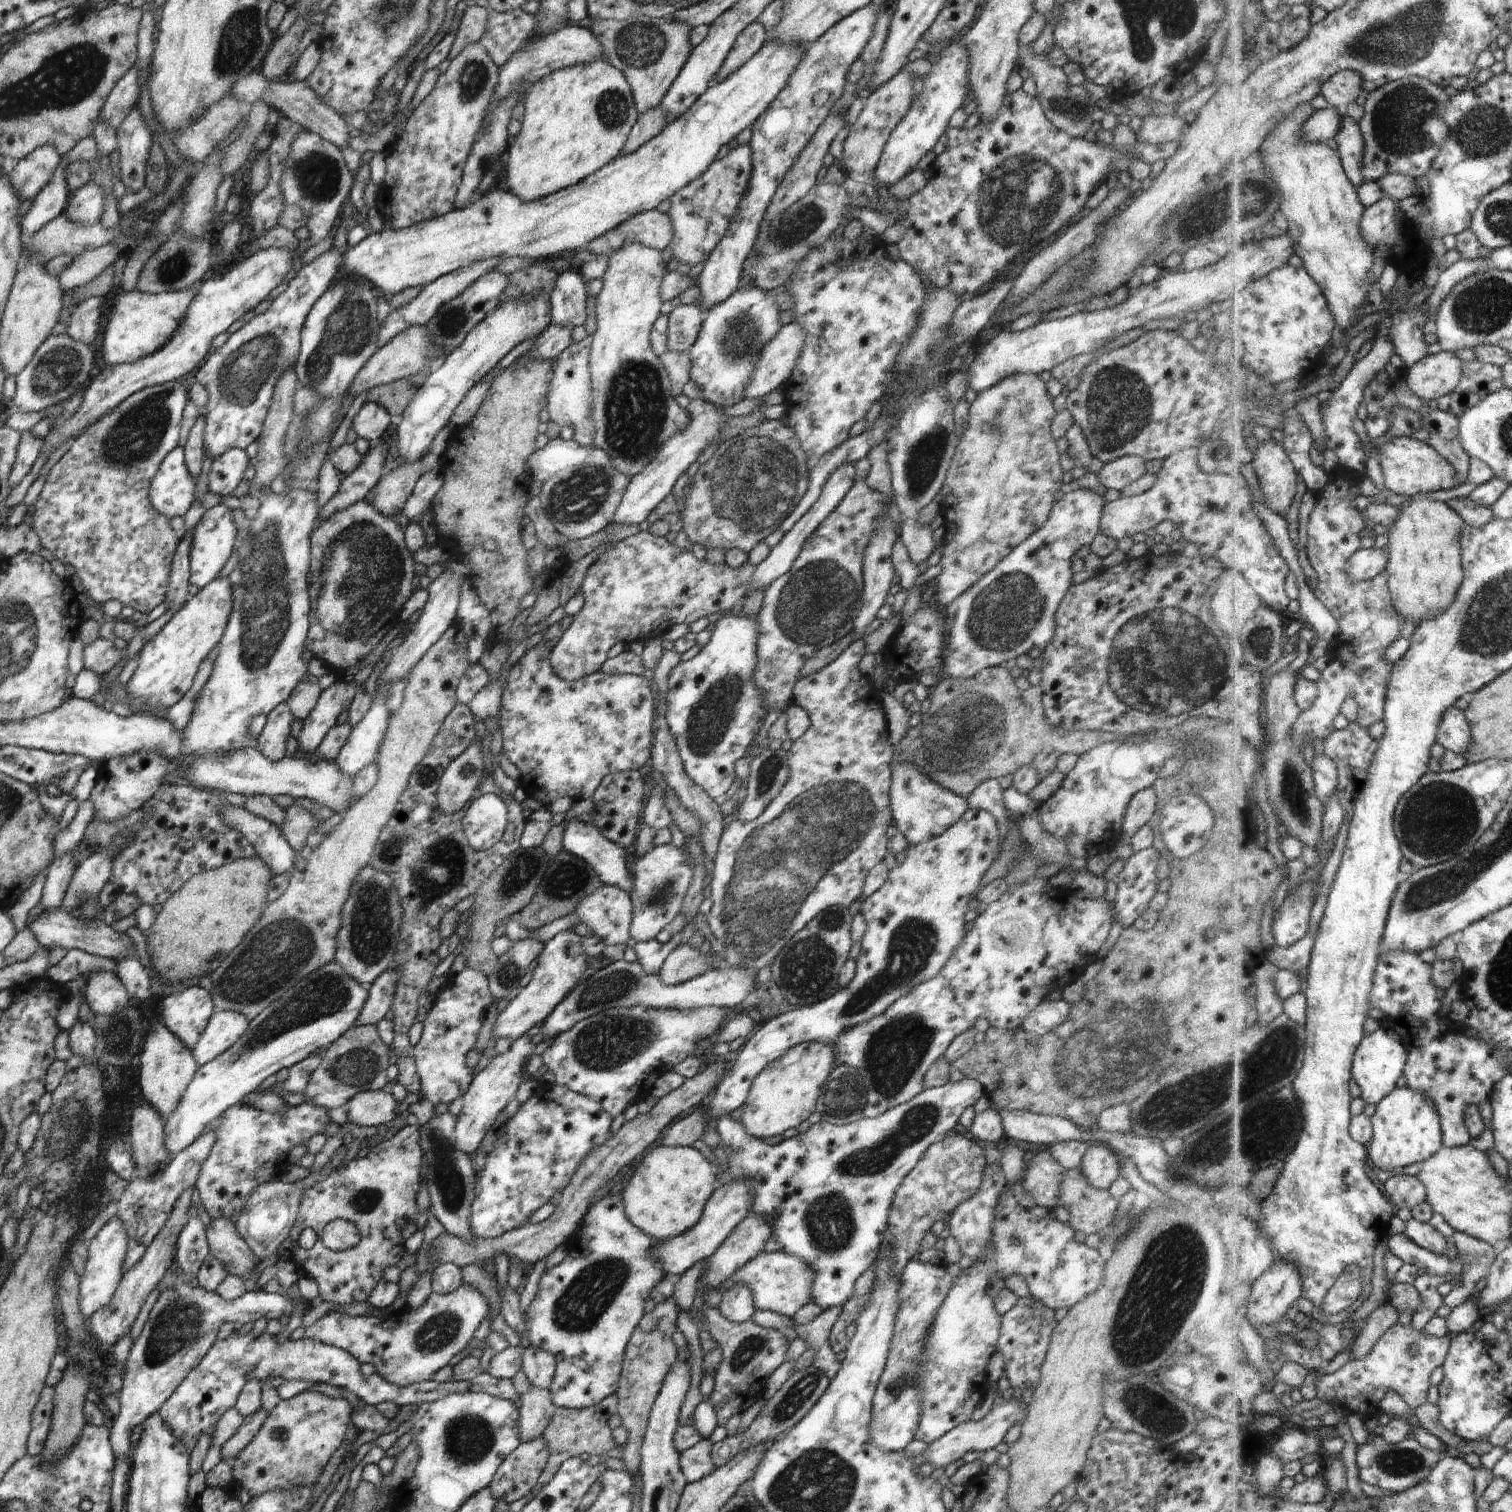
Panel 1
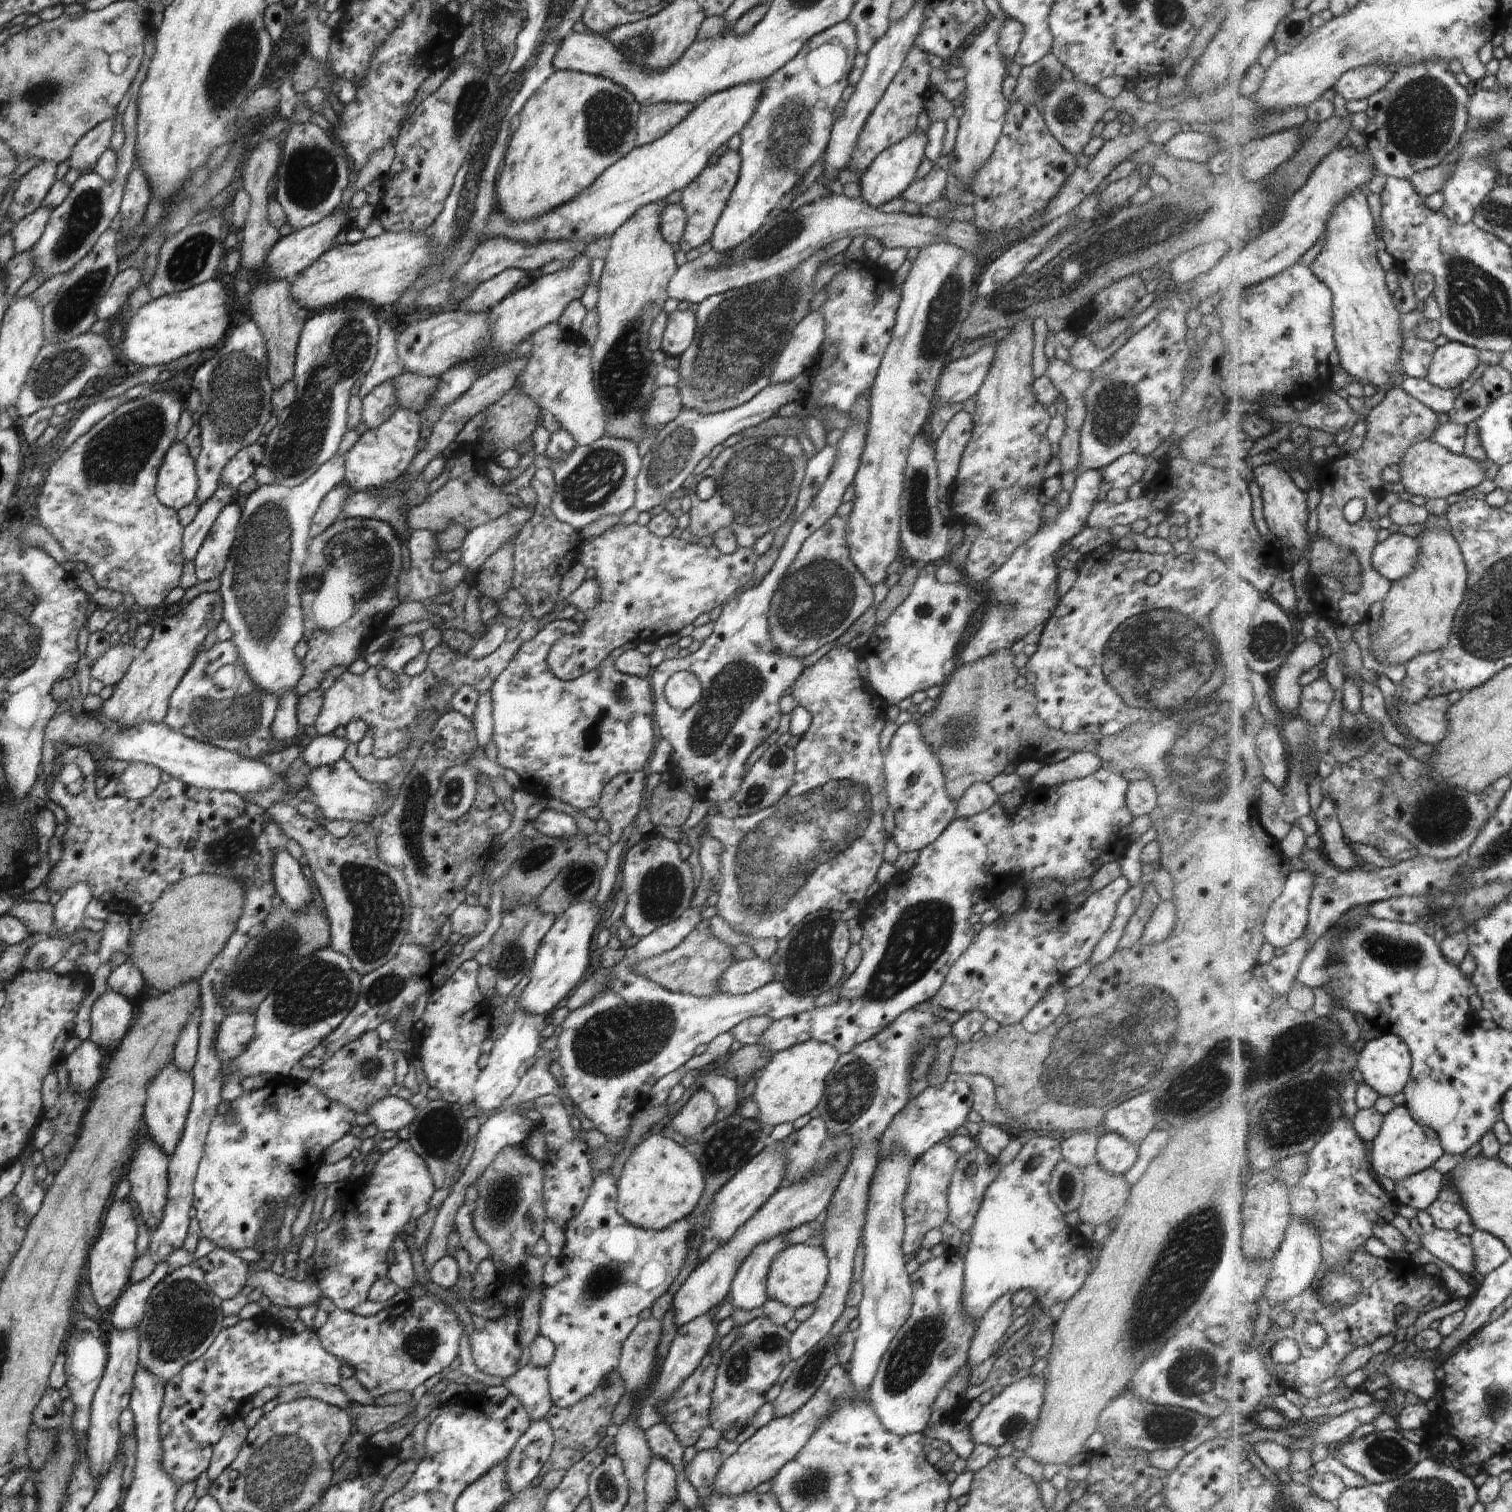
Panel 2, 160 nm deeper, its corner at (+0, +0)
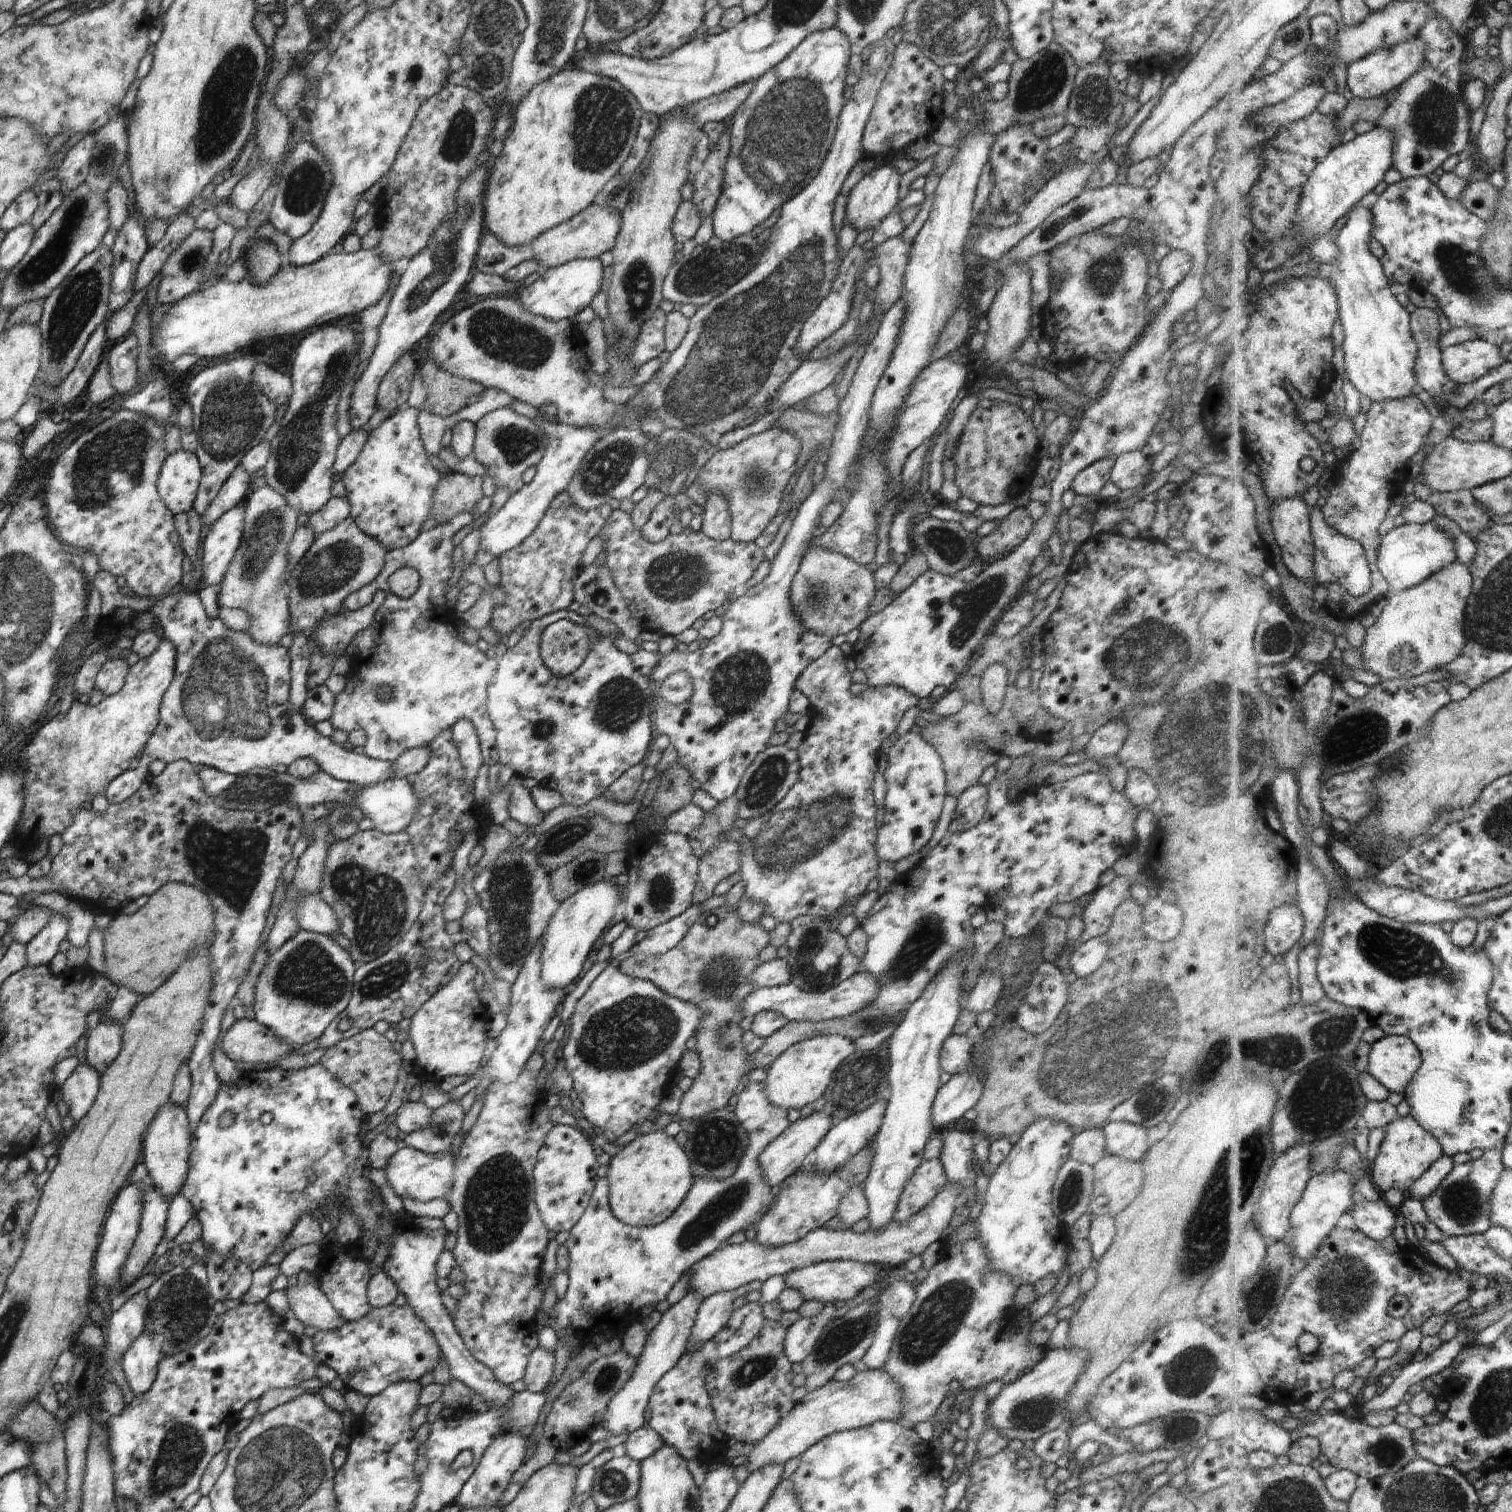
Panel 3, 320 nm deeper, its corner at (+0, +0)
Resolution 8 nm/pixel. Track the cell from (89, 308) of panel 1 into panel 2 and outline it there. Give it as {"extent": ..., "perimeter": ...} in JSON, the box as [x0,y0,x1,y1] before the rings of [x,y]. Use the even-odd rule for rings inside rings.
{"extent":[96,267,143,320],"perimeter":[[[128,267],[120,271],[96,307],[97,320],[117,316],[122,309],[126,309],[127,298],[142,284],[143,272],[140,269]]]}

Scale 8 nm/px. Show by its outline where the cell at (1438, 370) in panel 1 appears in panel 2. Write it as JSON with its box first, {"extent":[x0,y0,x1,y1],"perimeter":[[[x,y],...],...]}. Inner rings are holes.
{"extent":[1429,341,1482,389],"perimeter":[[[1450,341],[1435,352],[1429,378],[1436,386],[1454,389],[1462,386],[1482,364],[1480,349]]]}

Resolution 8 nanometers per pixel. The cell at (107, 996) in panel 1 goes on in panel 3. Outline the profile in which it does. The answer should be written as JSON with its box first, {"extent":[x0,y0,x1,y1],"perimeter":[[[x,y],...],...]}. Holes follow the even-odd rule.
{"extent":[85,1023,122,1076],"perimeter":[[[100,1023],[91,1032],[85,1050],[86,1063],[100,1076],[108,1070],[108,1067],[120,1054],[121,1036],[122,1030],[120,1025]]]}

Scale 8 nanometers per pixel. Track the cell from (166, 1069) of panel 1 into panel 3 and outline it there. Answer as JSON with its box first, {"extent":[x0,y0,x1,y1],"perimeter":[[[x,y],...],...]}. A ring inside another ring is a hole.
{"extent":[140,1102,191,1202],"perimeter":[[[170,1102],[156,1113],[143,1136],[140,1156],[148,1170],[149,1183],[170,1202],[180,1194],[187,1179],[191,1153],[190,1138],[191,1130],[187,1112]]]}

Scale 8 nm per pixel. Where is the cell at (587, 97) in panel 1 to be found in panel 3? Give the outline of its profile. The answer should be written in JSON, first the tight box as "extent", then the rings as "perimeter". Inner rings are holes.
{"extent":[483,68,643,247],"perimeter":[[[580,68],[576,70],[561,69],[560,72],[553,74],[548,80],[533,86],[532,90],[529,90],[529,93],[524,95],[524,98],[514,109],[513,125],[503,143],[500,156],[490,162],[491,165],[487,172],[488,176],[483,194],[483,228],[485,232],[499,238],[501,243],[509,247],[522,246],[535,241],[543,232],[562,224],[596,202],[606,183],[618,174],[623,162],[628,158],[637,135],[640,117],[643,113],[633,94],[630,94],[618,80],[601,74],[589,73]]]}

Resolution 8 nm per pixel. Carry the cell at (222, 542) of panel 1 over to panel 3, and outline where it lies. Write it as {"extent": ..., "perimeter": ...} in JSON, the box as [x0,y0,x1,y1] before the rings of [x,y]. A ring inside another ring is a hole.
{"extent":[202,505,245,586],"perimeter":[[[236,505],[212,524],[202,542],[202,570],[208,586],[222,582],[243,537],[245,508]]]}

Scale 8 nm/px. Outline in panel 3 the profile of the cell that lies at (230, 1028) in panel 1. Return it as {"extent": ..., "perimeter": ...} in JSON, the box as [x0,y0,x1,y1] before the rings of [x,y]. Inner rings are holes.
{"extent":[222,1019,293,1064],"perimeter":[[[238,1019],[222,1037],[223,1051],[234,1062],[268,1064],[287,1057],[293,1046],[256,1019]]]}

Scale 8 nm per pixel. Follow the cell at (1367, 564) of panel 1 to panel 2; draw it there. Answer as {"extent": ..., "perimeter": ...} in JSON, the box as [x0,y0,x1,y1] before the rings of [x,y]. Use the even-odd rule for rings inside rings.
{"extent":[1375,533,1424,582],"perimeter":[[[1394,533],[1376,547],[1375,567],[1392,582],[1404,581],[1418,568],[1424,549],[1418,536]]]}

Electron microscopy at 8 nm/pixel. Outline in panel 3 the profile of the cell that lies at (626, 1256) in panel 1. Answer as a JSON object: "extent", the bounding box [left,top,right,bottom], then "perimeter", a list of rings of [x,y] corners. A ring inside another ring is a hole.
{"extent":[551,1081,791,1352],"perimeter":[[[750,1081],[746,1084],[746,1087],[740,1094],[737,1094],[734,1103],[734,1114],[736,1118],[740,1121],[740,1124],[744,1127],[744,1130],[748,1133],[749,1141],[744,1150],[744,1154],[742,1158],[738,1161],[736,1170],[732,1176],[723,1179],[715,1179],[715,1178],[704,1178],[704,1177],[693,1177],[692,1186],[690,1190],[688,1190],[688,1194],[682,1200],[681,1205],[674,1211],[672,1216],[669,1216],[667,1219],[664,1219],[664,1222],[657,1224],[656,1226],[649,1227],[633,1227],[632,1225],[625,1225],[623,1222],[620,1222],[613,1214],[609,1205],[609,1186],[607,1178],[598,1178],[595,1182],[595,1187],[592,1193],[592,1196],[589,1200],[589,1205],[586,1207],[584,1214],[580,1217],[580,1220],[569,1230],[570,1236],[566,1240],[565,1248],[568,1249],[570,1255],[570,1263],[568,1268],[568,1286],[563,1300],[558,1300],[555,1304],[556,1310],[558,1311],[558,1316],[556,1321],[552,1319],[551,1324],[553,1329],[562,1329],[564,1334],[566,1334],[566,1338],[568,1339],[569,1344],[569,1352],[571,1352],[572,1347],[576,1342],[579,1342],[580,1349],[591,1343],[591,1340],[594,1336],[599,1335],[602,1331],[608,1331],[609,1333],[614,1333],[615,1335],[621,1336],[624,1331],[637,1319],[640,1318],[640,1311],[644,1306],[656,1305],[659,1301],[666,1300],[668,1296],[668,1292],[672,1290],[672,1286],[682,1278],[682,1275],[686,1271],[690,1271],[691,1268],[699,1261],[702,1260],[705,1256],[712,1254],[714,1251],[717,1251],[722,1246],[726,1245],[728,1238],[732,1236],[732,1234],[736,1234],[736,1232],[745,1232],[749,1228],[752,1228],[753,1225],[756,1226],[757,1222],[761,1219],[762,1212],[764,1210],[762,1208],[766,1208],[770,1202],[772,1202],[772,1198],[774,1196],[775,1190],[771,1189],[771,1186],[767,1183],[767,1180],[764,1178],[762,1167],[759,1163],[759,1156],[764,1152],[764,1149],[773,1141],[776,1140],[782,1134],[791,1123],[788,1121],[788,1111],[783,1109],[782,1107],[773,1105],[773,1102],[767,1097],[765,1093],[765,1084],[757,1083],[755,1081]]]}

